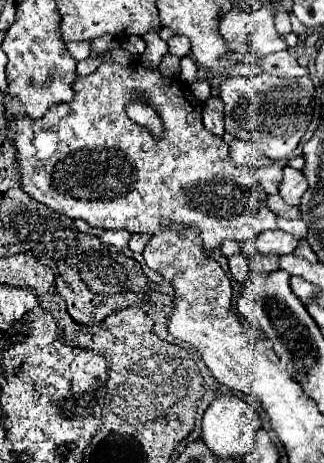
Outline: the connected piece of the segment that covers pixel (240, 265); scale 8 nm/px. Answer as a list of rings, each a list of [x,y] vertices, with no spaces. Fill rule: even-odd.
[[[246,255],[228,257],[228,265],[230,265],[232,277],[234,277],[240,285],[246,285],[248,275],[250,275],[250,261],[248,261],[248,257],[246,257]]]

